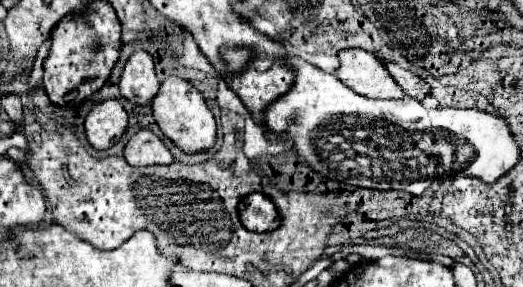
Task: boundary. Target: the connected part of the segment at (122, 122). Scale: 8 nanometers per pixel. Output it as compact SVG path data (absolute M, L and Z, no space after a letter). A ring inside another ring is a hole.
M107 99L97 103L85 119L85 133L93 149L103 151L113 147L127 129L127 111L119 101Z

